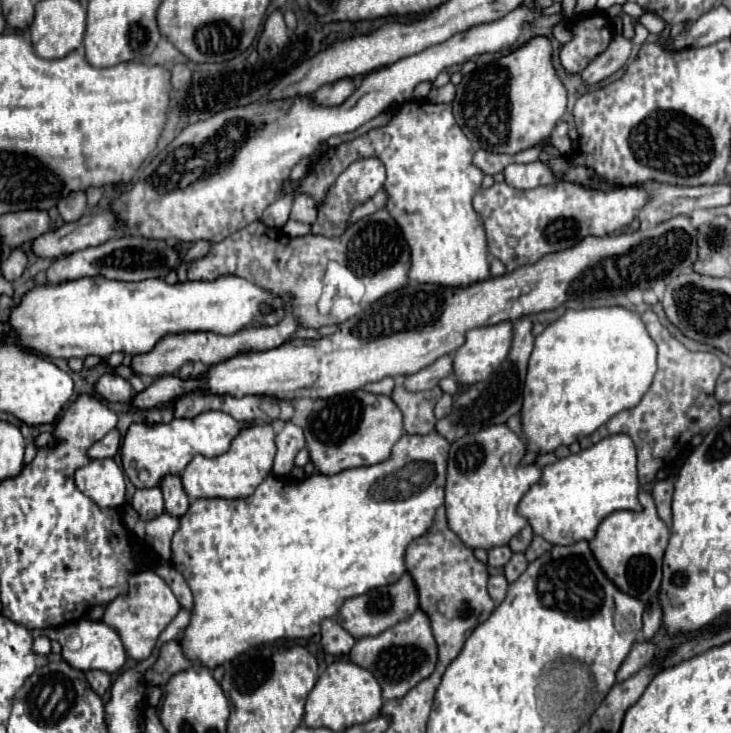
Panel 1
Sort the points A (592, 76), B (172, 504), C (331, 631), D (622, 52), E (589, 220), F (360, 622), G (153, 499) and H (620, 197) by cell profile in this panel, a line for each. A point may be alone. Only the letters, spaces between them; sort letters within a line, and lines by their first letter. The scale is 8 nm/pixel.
A D
B
C
E H
F
G

